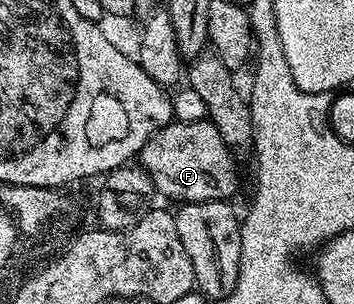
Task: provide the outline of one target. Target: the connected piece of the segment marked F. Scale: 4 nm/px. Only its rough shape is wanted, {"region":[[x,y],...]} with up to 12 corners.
{"region":[[173,120],[137,155],[175,204],[234,199],[233,150],[210,120]]}

